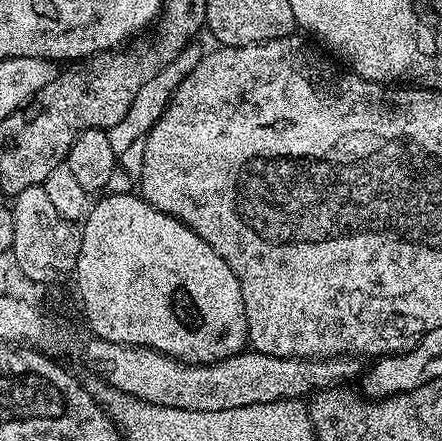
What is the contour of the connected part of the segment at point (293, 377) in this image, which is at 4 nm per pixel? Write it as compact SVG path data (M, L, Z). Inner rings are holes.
M87 337L86 362L95 370L97 377L107 382L112 388L124 392L133 398L139 398L152 404L160 404L164 408L184 408L192 412L224 412L224 408L244 408L248 404L266 404L281 398L301 398L313 395L319 390L331 386L346 384L349 378L357 379L363 373L359 359L354 356L337 358L277 358L262 354L253 348L243 349L241 354L233 354L219 362L195 364L182 362L178 358L170 358L158 350L150 350L147 346L125 346L109 342L103 338Z

